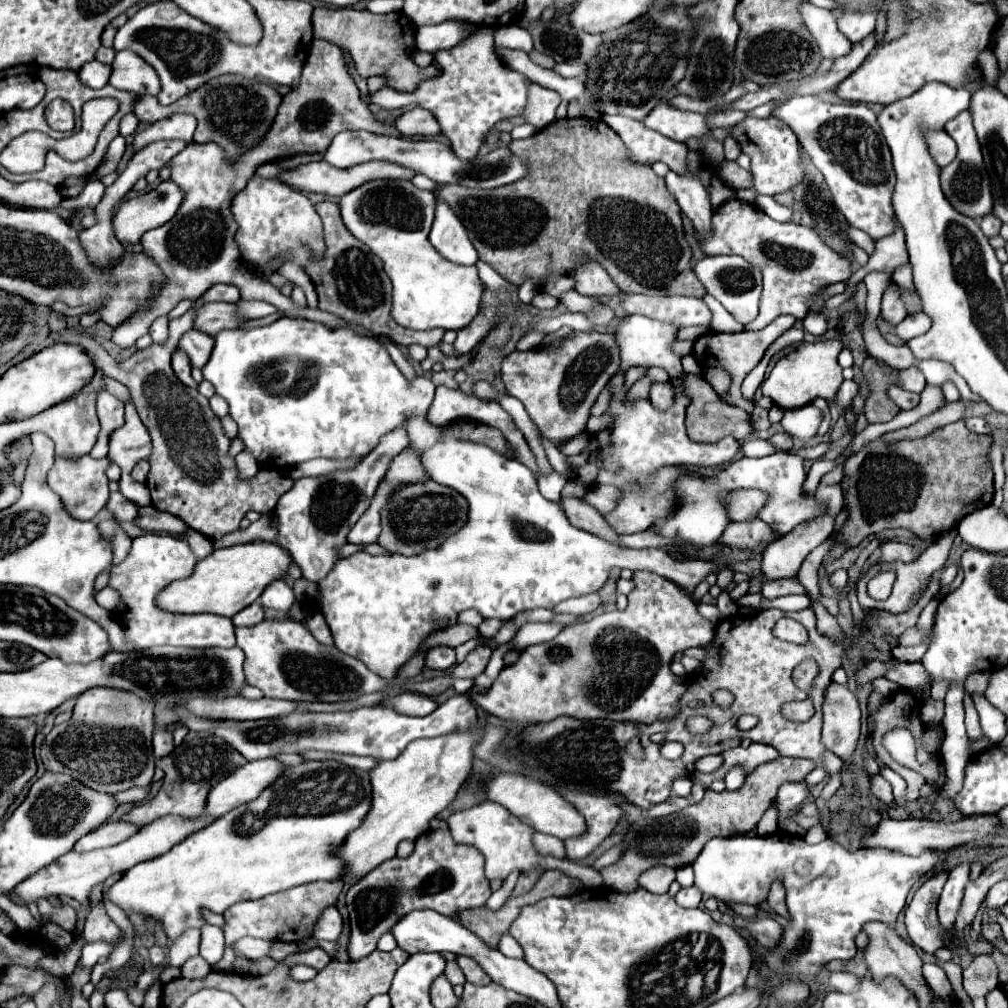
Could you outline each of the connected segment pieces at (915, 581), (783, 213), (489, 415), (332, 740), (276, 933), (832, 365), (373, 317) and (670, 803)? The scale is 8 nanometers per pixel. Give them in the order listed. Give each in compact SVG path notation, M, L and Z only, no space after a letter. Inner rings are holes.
M951 531L951 533L943 533L941 537L939 537L939 541L937 541L937 547L927 547L925 549L925 553L917 559L917 561L913 561L913 563L891 563L893 565L893 569L895 569L895 583L893 583L893 593L889 595L889 599L885 599L885 601L875 601L875 599L871 599L869 595L867 595L867 581L873 577L873 575L877 575L879 573L879 569L881 569L881 565L873 565L869 571L865 571L863 575L861 575L861 579L857 581L857 599L859 599L859 605L863 607L863 609L885 609L885 611L889 611L889 613L903 613L903 611L907 611L909 607L911 607L911 597L913 597L913 593L915 591L919 591L921 587L925 587L927 585L927 581L929 581L929 577L937 571L937 569L943 569L943 565L947 563L947 557L949 557L949 549L951 549L951 543L953 543L953 539L955 539L955 531Z
M757 195L757 197L755 197L755 203L757 203L761 209L765 209L765 213L767 213L771 219L791 221L791 217L793 217L793 209L789 209L789 207L781 205L781 203L777 203L777 201L775 201L773 197L769 197L769 195Z
M437 387L437 393L435 393L435 399L427 411L427 421L433 423L433 425L439 425L439 427L445 427L447 423L459 419L459 417L467 417L467 419L473 419L473 421L479 421L479 423L485 423L485 425L491 425L491 427L497 427L505 433L507 441L517 449L517 459L531 469L531 473L539 475L537 473L537 463L535 463L535 457L525 441L525 437L521 435L521 431L515 427L515 423L511 421L511 417L507 415L507 411L497 403L497 401L483 401L483 399L477 399L477 397L471 397L471 395L465 395L461 389L449 389L449 387Z
M467 693L449 697L443 705L439 705L431 715L425 717L411 717L397 713L385 705L373 707L359 707L353 711L329 711L329 713L309 713L297 711L285 717L273 719L257 719L257 721L205 721L197 719L181 705L179 715L185 719L187 729L195 731L209 731L221 739L225 739L233 749L237 749L247 761L275 757L279 753L301 753L301 751L331 751L331 753L349 753L349 755L369 755L379 761L395 759L411 741L421 737L437 737L451 731L465 731L477 721L477 707Z
M313 881L305 885L297 885L293 889L265 895L255 901L241 901L231 905L223 917L225 917L225 941L227 945L239 941L241 937L257 937L265 941L283 941L283 943L299 943L305 937L313 933L313 927L323 913L323 909L333 907L337 903L337 897L343 889L343 881Z
M837 339L801 343L795 351L791 351L789 355L777 361L773 371L761 383L761 393L765 397L771 397L779 409L799 409L803 405L809 405L817 397L831 401L843 383L843 375L841 375L843 369L837 363L837 355L841 349L843 343Z
M323 201L315 205L319 217L325 225L325 245L327 253L323 261L313 261L309 269L309 277L315 283L317 295L319 295L319 309L329 311L349 323L357 323L367 327L379 337L387 337L395 341L397 345L413 345L419 343L423 347L431 347L433 343L439 343L443 339L443 329L431 329L431 331L413 331L405 329L393 321L391 315L391 281L383 271L381 259L377 259L365 243L355 239L343 225L339 215L339 205L333 201ZM391 325L391 327L389 327Z
M669 797L667 801L651 807L647 811L647 817L663 817L663 815L671 815L671 813L679 813L681 809L685 809L689 805L689 799L685 797Z

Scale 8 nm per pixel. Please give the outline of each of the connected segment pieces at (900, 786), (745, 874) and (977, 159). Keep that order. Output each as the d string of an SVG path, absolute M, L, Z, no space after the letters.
M881 767L881 775L891 783L891 787L893 787L893 795L895 795L895 799L899 801L899 799L905 795L905 789L907 789L905 781L903 781L895 771L891 771L889 767Z
M775 831L771 835L737 835L727 839L711 839L697 861L695 869L695 885L705 893L723 903L747 903L761 905L767 901L769 885L773 879L781 879L787 891L787 907L791 913L789 927L783 931L783 939L777 949L769 951L765 957L767 967L773 975L783 979L799 979L799 975L815 975L833 959L853 959L855 957L855 935L867 921L883 921L893 925L901 909L905 907L905 899L915 881L947 863L947 851L925 851L917 857L903 855L889 849L859 849L855 853L847 851L833 839L825 839L817 845L805 843L801 837L791 833Z
M969 111L959 113L955 119L951 119L945 125L945 131L955 139L957 143L957 157L951 165L947 165L945 169L941 169L941 189L947 195L949 203L963 215L979 219L987 213L993 211L993 195L991 195L991 185L989 185L989 175L985 171L983 165L983 157L981 157L981 147L973 129L973 119Z

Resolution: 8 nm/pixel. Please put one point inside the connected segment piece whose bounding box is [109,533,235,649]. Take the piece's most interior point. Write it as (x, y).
(154, 560)

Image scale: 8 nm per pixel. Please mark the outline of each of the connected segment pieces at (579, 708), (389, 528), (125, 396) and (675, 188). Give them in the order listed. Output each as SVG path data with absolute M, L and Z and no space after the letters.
M635 571L633 581L635 591L629 593L629 605L625 611L595 615L587 621L579 621L565 627L555 639L547 643L525 647L513 665L501 669L493 687L485 695L471 693L473 701L495 717L529 723L553 721L561 715L577 719L637 721L647 725L653 721L673 719L679 711L679 701L687 685L685 679L677 679L671 673L671 657L677 651L685 651L687 647L699 647L709 643L713 639L715 625L697 611L697 605L673 581L649 571Z
M425 481L423 485L403 485L399 487L389 503L381 511L383 531L379 535L379 545L391 553L417 555L425 549L437 549L447 537L457 533L467 521L469 505L455 489L439 485L435 481Z
M107 377L105 389L107 389L109 393L113 393L117 399L121 399L123 403L127 403L127 401L131 399L131 397L129 397L129 389L125 389L125 385L121 385L119 381L115 381L115 379L111 379L111 377Z
M689 153L687 159L687 173L677 175L669 171L665 175L665 185L679 203L681 211L693 221L695 229L701 237L711 236L711 215L713 215L713 205L709 201L709 191L701 183L701 179L695 175L699 169L701 159L697 153Z

